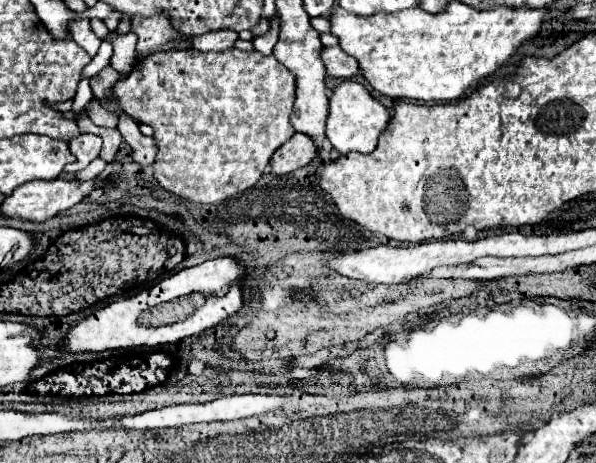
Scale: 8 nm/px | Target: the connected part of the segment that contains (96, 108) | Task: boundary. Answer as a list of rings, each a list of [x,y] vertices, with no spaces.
[[[91,100],[89,120],[97,126],[103,126],[103,128],[115,128],[117,126],[117,116],[113,112],[109,112],[107,108],[103,108],[97,100]]]

